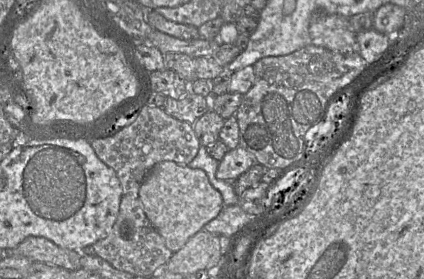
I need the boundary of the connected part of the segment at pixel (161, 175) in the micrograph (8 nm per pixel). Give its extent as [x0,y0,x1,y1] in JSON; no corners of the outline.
[139,161,224,253]

